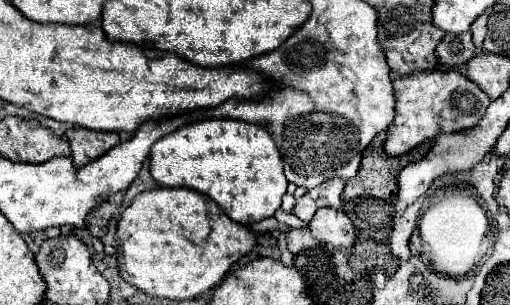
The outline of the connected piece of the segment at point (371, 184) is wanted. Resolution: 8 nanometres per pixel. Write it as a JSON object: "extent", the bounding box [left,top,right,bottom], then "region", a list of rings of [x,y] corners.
{"extent":[342,133,432,201],"region":[[[380,133],[372,143],[370,147],[364,151],[362,155],[362,163],[360,163],[360,169],[358,169],[358,175],[348,179],[346,181],[346,187],[344,187],[344,193],[342,197],[348,201],[348,199],[356,199],[356,197],[376,197],[376,199],[384,199],[384,201],[396,201],[396,193],[398,193],[398,171],[406,165],[410,165],[412,161],[420,161],[428,149],[432,147],[432,141],[430,143],[422,143],[418,147],[414,147],[412,151],[408,151],[406,155],[402,157],[390,157],[384,153],[384,139],[386,139],[386,133]]]}

